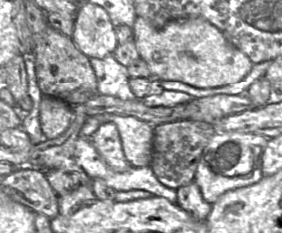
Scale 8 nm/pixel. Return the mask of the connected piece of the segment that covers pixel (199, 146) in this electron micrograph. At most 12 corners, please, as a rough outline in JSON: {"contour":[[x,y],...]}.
{"contour":[[212,124],[154,127],[150,166],[175,190],[192,182]]}

